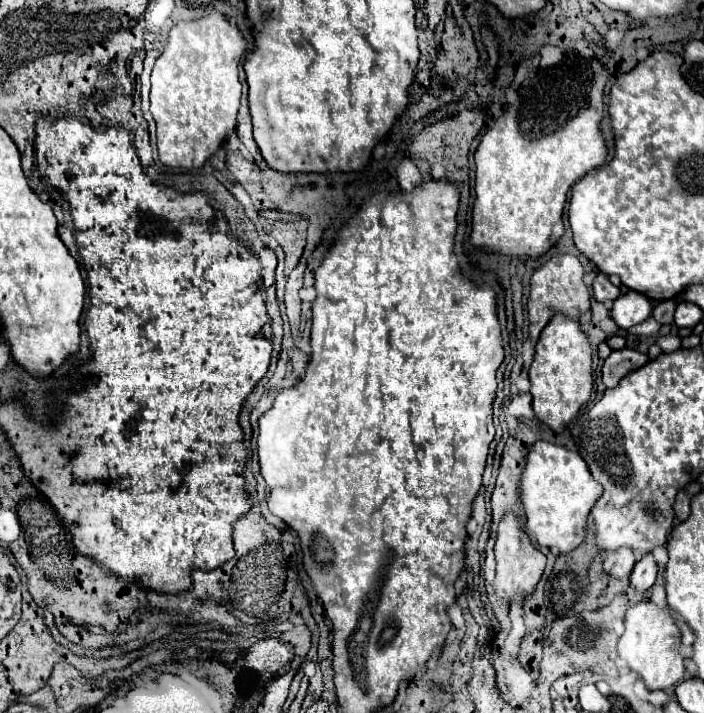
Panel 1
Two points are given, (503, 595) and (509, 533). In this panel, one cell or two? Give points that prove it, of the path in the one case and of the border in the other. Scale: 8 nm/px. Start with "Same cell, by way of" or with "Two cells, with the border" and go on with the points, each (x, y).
Same cell, by way of (508, 594)

